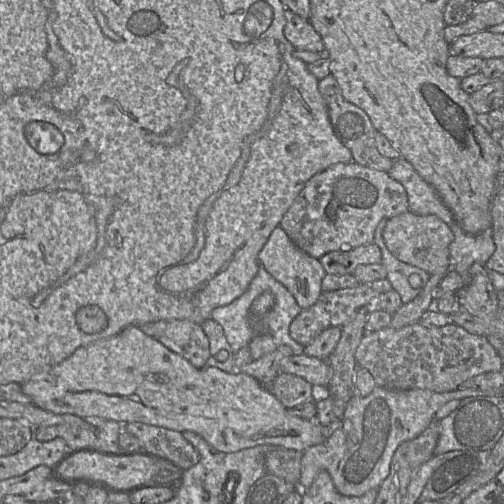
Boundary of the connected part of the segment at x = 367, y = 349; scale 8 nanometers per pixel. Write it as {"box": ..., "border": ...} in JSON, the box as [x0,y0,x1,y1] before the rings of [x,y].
{"box":[356,322,502,392],"border":[[[421,322],[394,329],[385,327],[365,333],[356,349],[359,367],[366,368],[377,386],[392,390],[413,389],[433,392],[456,390],[466,380],[486,372],[502,370],[502,359],[485,336],[456,325],[425,326]]]}

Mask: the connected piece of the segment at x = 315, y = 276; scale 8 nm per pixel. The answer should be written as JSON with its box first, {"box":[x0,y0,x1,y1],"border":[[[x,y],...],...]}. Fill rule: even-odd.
{"box":[258,225,326,310],"border":[[[279,225],[271,232],[258,259],[269,274],[288,289],[302,310],[312,306],[318,300],[322,293],[321,282],[326,275],[323,265],[318,259],[302,251]]]}

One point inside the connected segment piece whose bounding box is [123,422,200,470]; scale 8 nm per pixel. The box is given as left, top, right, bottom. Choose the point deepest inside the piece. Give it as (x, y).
(168, 444)

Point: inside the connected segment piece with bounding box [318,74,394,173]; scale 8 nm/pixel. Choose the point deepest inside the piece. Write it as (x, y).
(352, 126)

